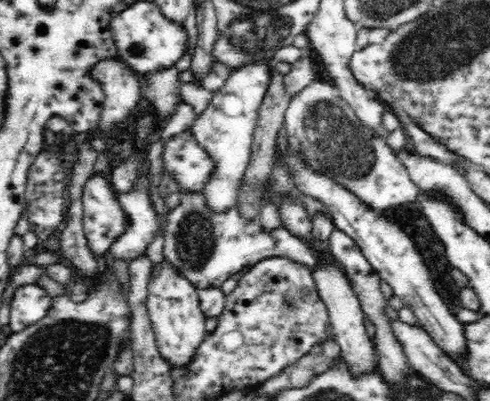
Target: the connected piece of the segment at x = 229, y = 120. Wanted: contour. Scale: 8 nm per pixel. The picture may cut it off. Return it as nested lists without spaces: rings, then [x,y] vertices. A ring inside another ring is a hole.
[[[256,60],[232,71],[221,89],[214,92],[210,106],[196,116],[192,124],[196,140],[214,159],[214,176],[202,190],[213,212],[228,212],[232,206],[237,206],[239,189],[243,186],[246,167],[250,162],[258,107],[267,91],[272,62]]]

